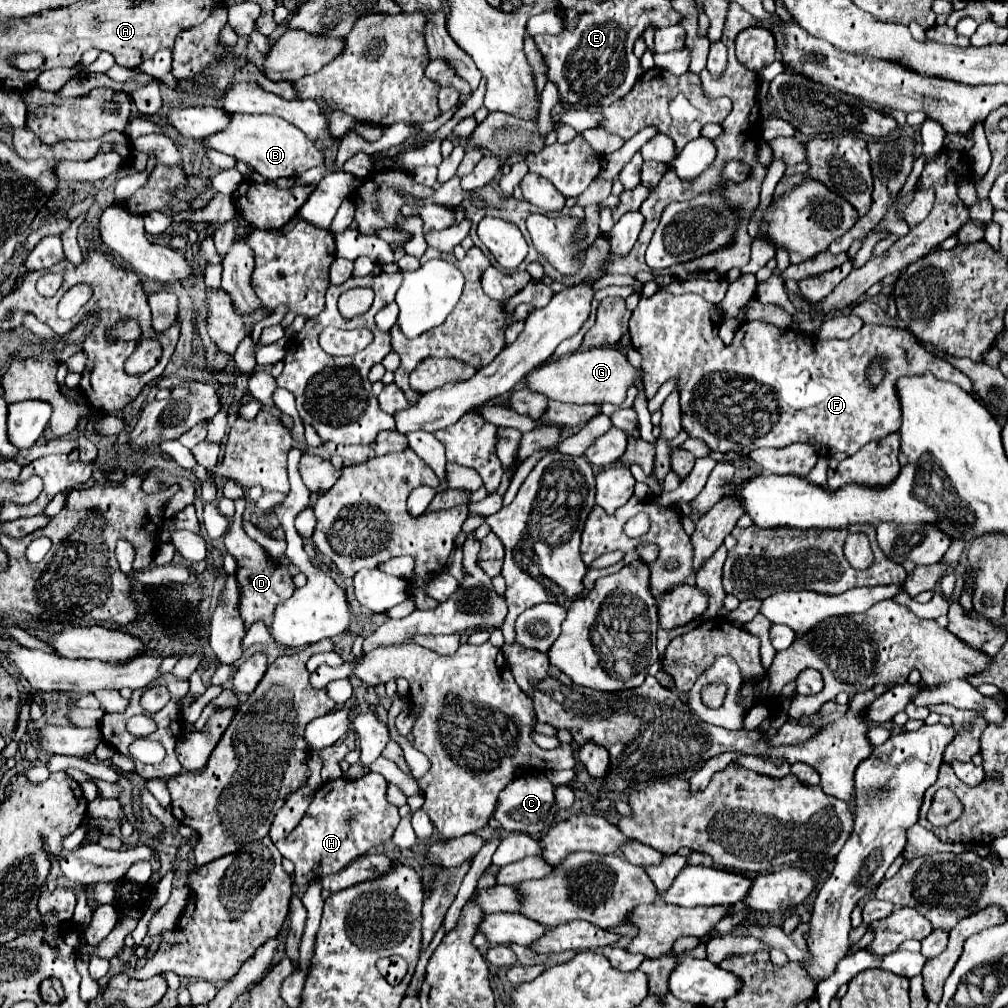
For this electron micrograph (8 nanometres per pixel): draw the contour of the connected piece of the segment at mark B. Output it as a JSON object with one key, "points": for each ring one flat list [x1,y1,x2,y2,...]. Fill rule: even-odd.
{"points":[[229,113,229,125,201,141,201,145,235,157,257,169,267,181,277,181,281,177,293,179,307,169,323,163,323,153,305,137,295,125,287,123,277,115,257,115,257,113]]}

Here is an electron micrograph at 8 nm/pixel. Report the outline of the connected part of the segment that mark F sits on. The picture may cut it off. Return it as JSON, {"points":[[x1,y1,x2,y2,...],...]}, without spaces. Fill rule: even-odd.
{"points":[[657,291,653,297,641,299,639,305,635,307,635,311,631,313,631,319,629,319,629,331,633,333,633,347,637,347,637,351,643,357,643,373,645,373,643,383,645,383,645,395,647,395,647,399,653,399,653,395,659,391,659,387,667,379,675,377,677,379,675,389,679,391,679,403,681,403,681,425,683,425,683,429,687,431,689,437,703,441,711,451,723,451,723,453,725,451,739,451,743,455,749,455,751,451,755,451,759,447,783,449,783,447,793,445,793,443,809,443,809,445,815,447,815,451,821,457,829,457,835,451,845,451,845,453,853,455,865,443,879,441,879,439,887,437,889,433,895,433,901,427,901,405,897,403,897,389,895,389,895,381,899,377,931,371,937,379,951,381,951,383,955,383,961,389,965,389,965,391,971,393,971,385,969,385,969,379,965,375,957,373,957,369,953,369,947,361,937,361,937,357,933,357,931,353,925,353,925,349,921,349,919,341,909,331,903,331,903,329,889,329,889,327,879,327,879,325,863,325,861,331,855,333,849,341,839,341,839,339,821,341,821,339,815,339,815,337,809,337,809,335,793,333,789,327,783,329,783,327,775,327,775,325,765,323,765,321,747,321,747,323,741,323,739,325,733,343,731,345,723,345,723,341,719,337,719,317,715,313,717,313,715,305,709,305,701,295,673,295,669,291],[877,355,883,355,887,359,885,361,885,379,881,381,881,385,877,389,873,389,869,385,869,381,867,381,865,371,867,371,869,363,873,361,873,357,877,357]]}

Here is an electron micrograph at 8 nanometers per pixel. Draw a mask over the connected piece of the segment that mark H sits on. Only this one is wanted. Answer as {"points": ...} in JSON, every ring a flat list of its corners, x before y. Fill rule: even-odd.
{"points":[[367,773,359,780,341,777,327,781,315,791,301,823,287,839,275,843,279,853,295,865,295,883,307,885,313,879,325,877,325,873,337,873,337,869,343,869,349,861,393,837,399,813,397,807,385,799,385,789,387,781,381,775]]}

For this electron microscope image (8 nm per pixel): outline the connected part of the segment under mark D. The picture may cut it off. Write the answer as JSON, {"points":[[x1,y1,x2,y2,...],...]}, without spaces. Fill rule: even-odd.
{"points":[[233,517,227,533,223,535,223,543,225,543,227,553,231,553,237,559,237,583,239,583,241,595,243,595,239,609,245,619,245,627,249,627,253,621,265,621,265,625,271,625,275,605,289,599,295,589,289,571,283,565,275,563,257,541,249,539,245,535,239,517]]}

